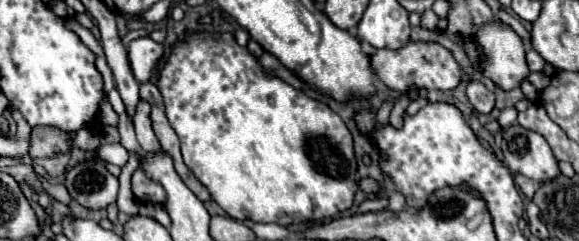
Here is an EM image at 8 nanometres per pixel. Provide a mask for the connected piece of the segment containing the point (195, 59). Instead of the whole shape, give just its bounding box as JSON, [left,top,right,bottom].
[156,32,356,224]

